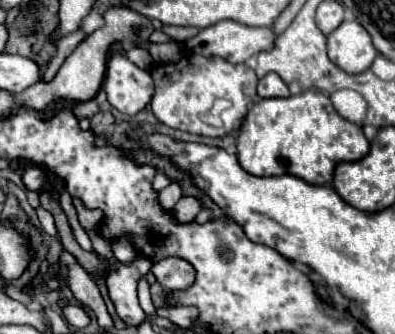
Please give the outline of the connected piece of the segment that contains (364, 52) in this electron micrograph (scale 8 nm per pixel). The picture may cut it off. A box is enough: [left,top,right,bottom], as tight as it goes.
[328,20,378,74]

